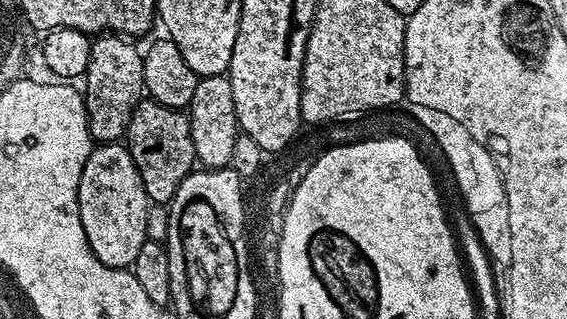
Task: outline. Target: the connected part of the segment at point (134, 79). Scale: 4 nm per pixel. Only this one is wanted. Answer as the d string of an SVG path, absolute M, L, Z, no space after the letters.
M102 33L91 42L91 57L83 76L83 94L91 137L98 144L124 140L137 104L146 94L143 55L136 42L116 33Z

